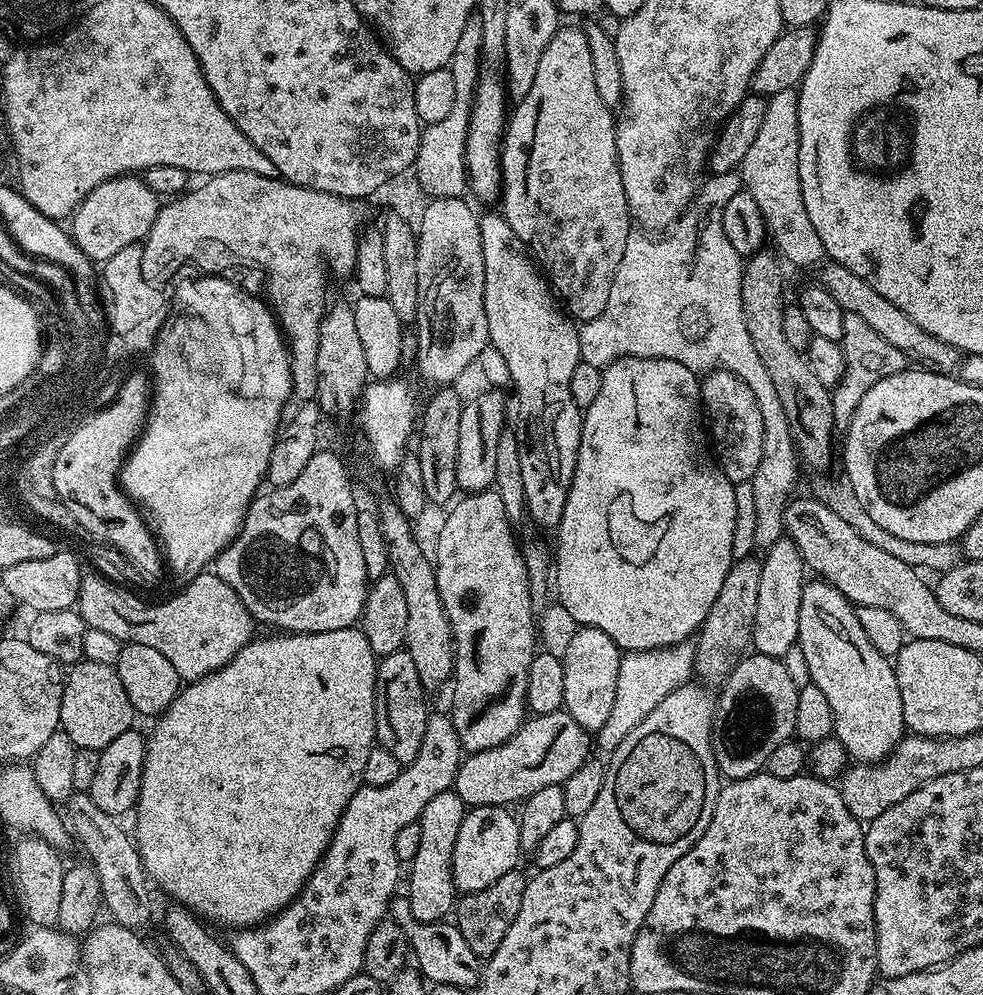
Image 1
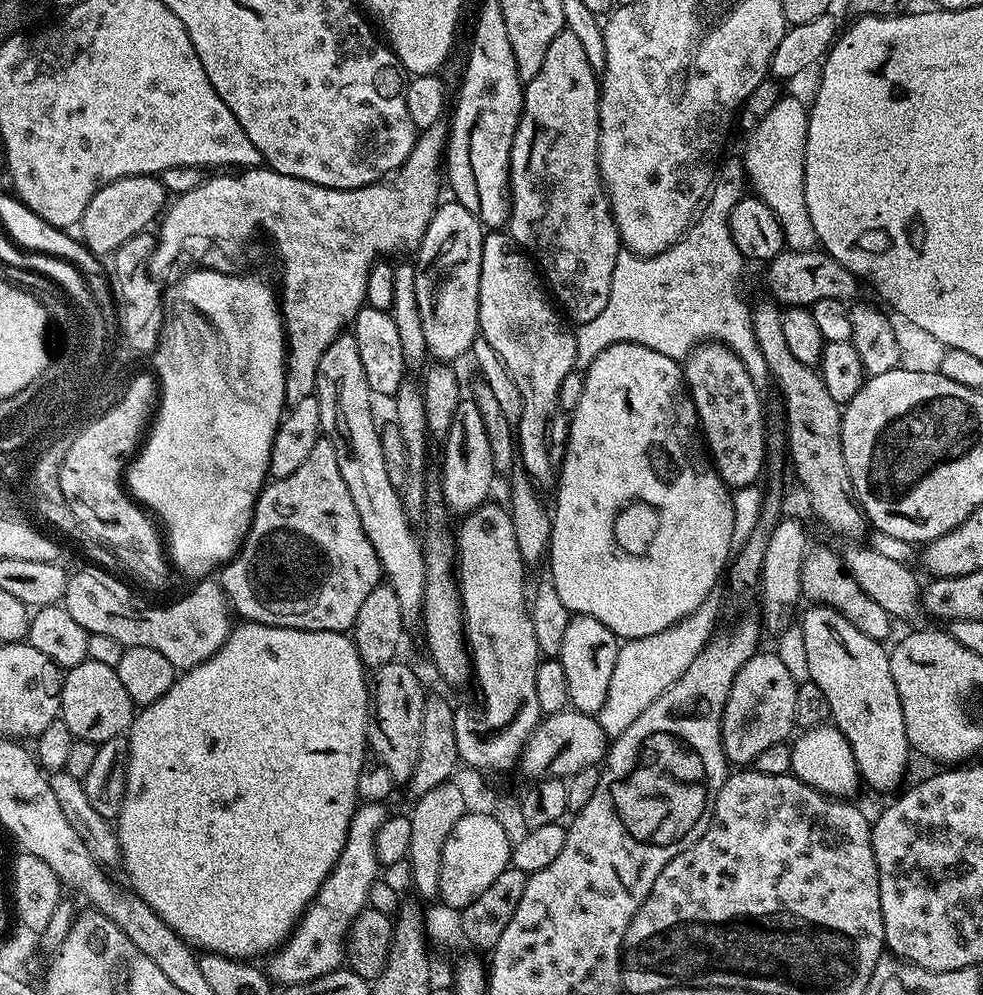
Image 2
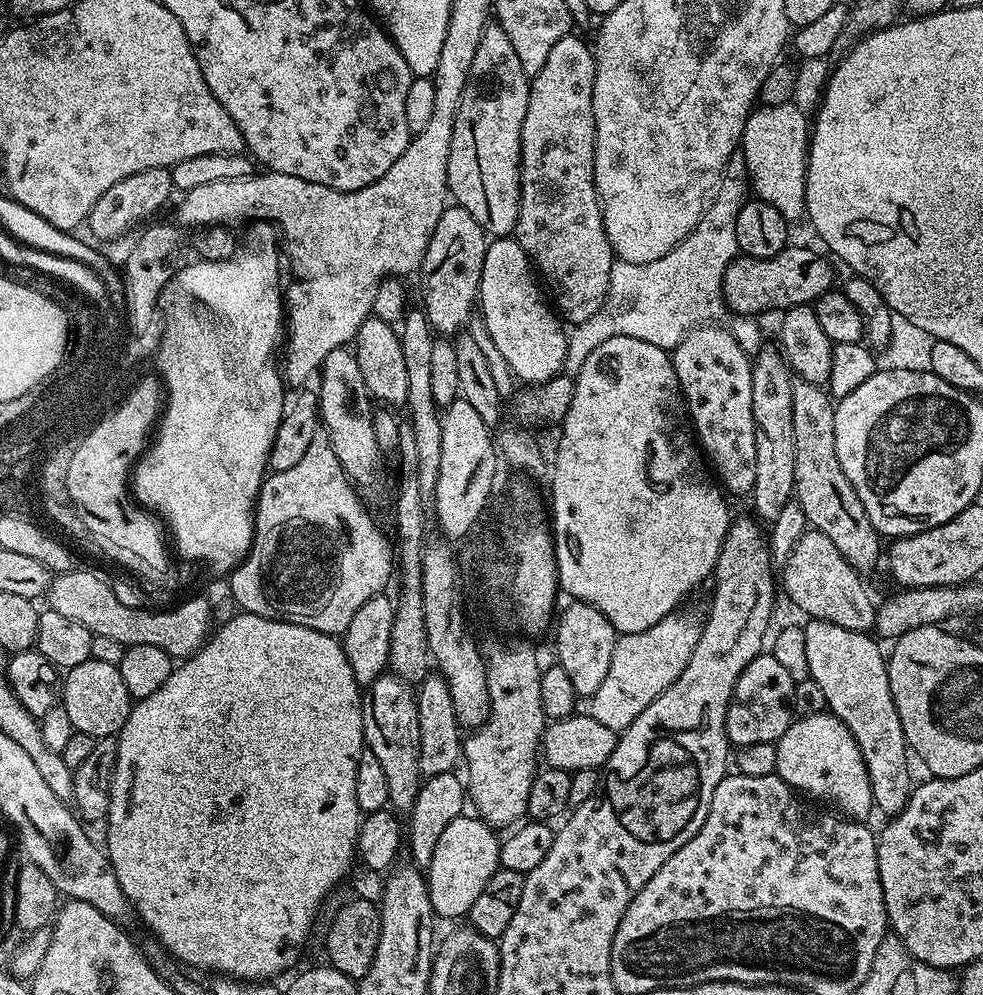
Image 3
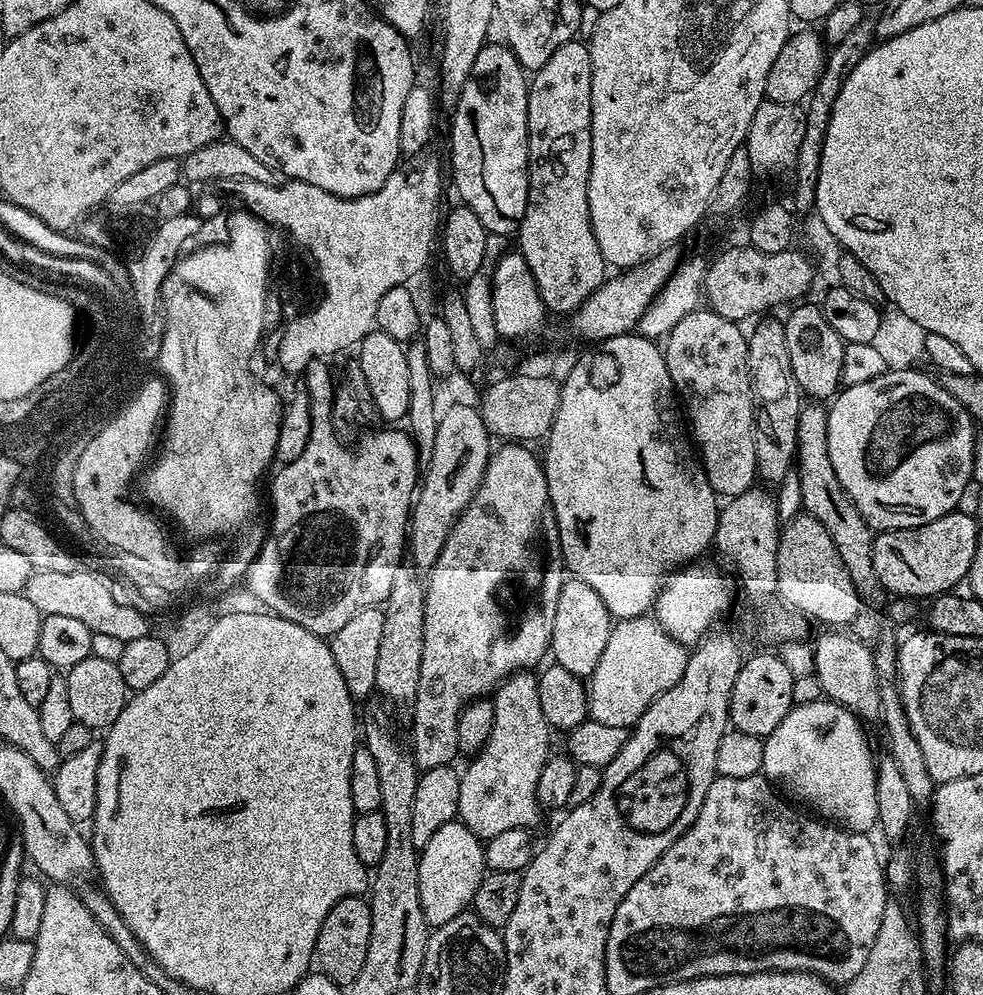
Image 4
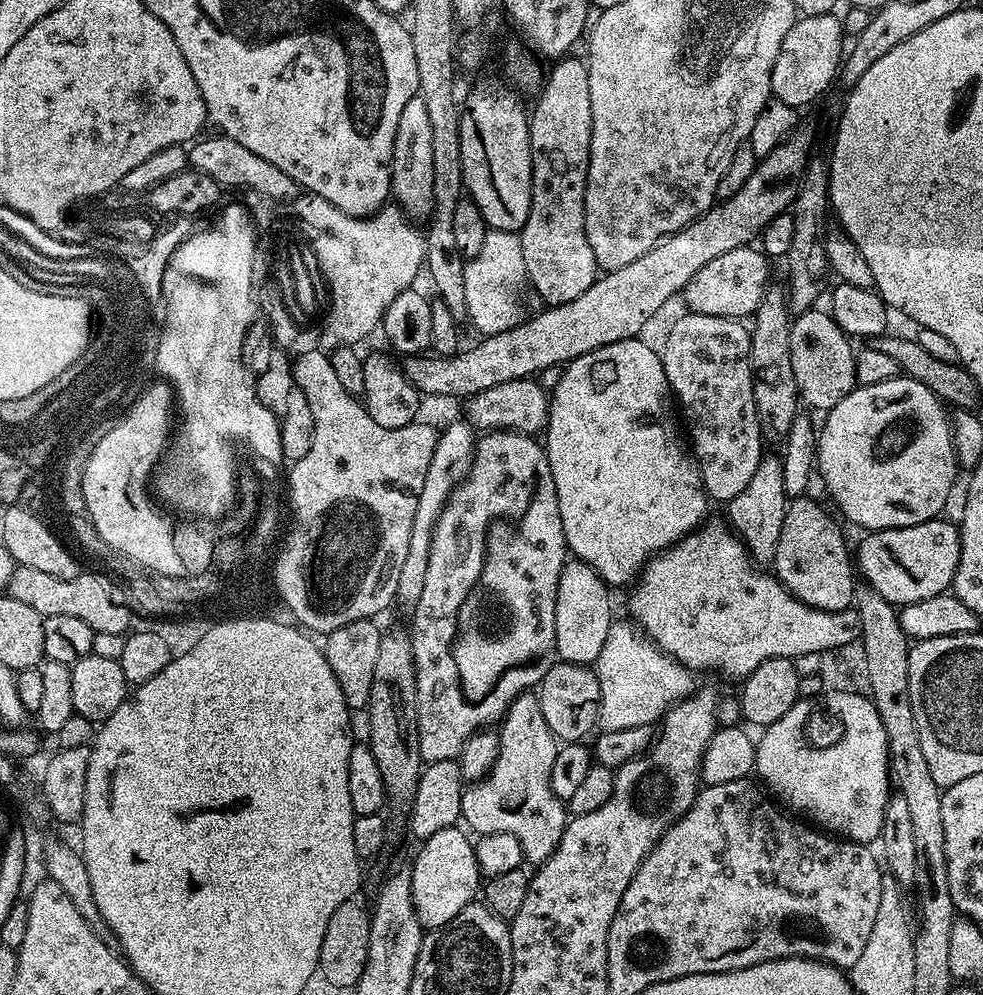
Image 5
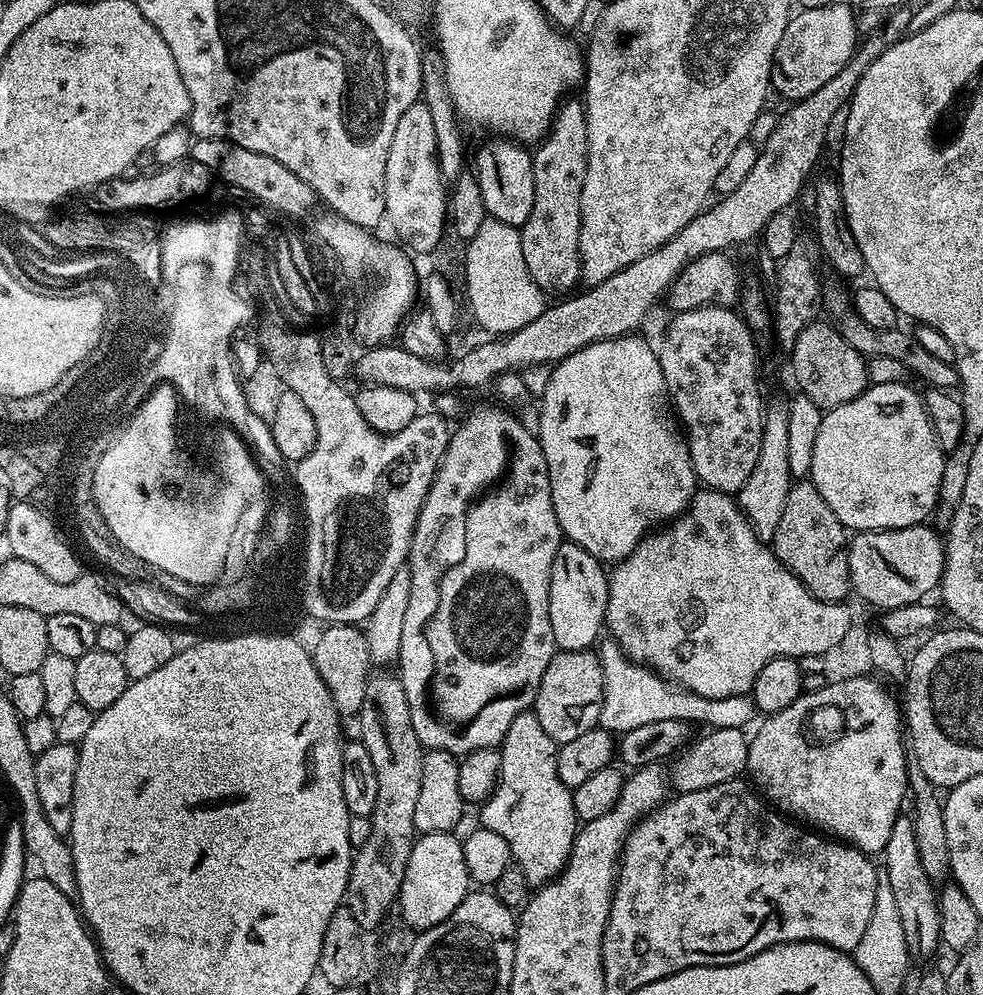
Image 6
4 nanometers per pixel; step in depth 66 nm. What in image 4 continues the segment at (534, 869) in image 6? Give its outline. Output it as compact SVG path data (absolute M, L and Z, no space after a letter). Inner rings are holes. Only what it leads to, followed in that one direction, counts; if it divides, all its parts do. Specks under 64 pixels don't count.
M525 670L515 673L508 677L507 680L501 683L500 687L496 689L494 693L493 714L494 722L493 728L490 732L490 736L486 738L485 744L482 746L476 755L473 755L467 762L468 769L463 769L460 785L458 786L458 818L464 823L472 832L475 832L477 836L481 838L487 838L494 834L502 834L502 830L507 828L518 828L521 826L533 826L540 820L540 812L542 813L542 805L540 799L536 797L538 794L538 778L542 778L542 766L546 766L548 757L550 755L550 749L548 749L548 743L551 742L553 733L550 731L550 726L546 722L546 714L542 714L542 702L538 698L538 690L536 689L538 680L531 671Z

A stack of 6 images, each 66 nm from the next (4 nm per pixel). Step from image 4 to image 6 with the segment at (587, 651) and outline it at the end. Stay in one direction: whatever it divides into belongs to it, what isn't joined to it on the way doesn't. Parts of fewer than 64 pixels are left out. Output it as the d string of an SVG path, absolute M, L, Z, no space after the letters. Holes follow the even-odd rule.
M571 542L558 546L554 566L550 566L550 626L559 651L582 652L601 639L608 601L609 573L604 568L601 560L594 554L586 554L582 546Z

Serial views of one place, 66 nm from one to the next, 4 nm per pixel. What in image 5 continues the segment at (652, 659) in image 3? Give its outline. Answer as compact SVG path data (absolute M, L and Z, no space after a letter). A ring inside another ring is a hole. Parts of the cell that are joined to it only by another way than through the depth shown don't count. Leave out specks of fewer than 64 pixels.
M613 619L594 665L600 691L599 727L605 732L655 725L672 705L692 695L693 673L659 648L631 619Z

